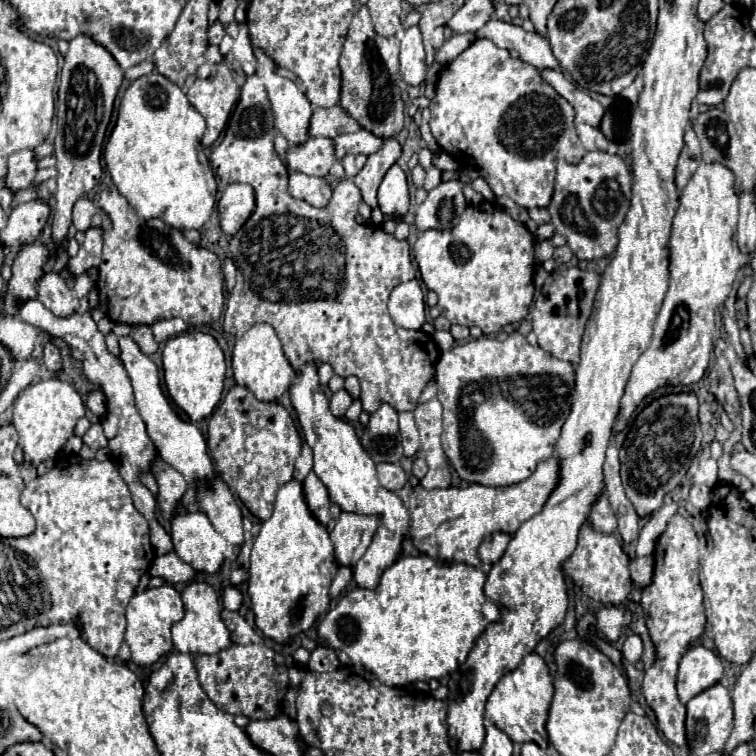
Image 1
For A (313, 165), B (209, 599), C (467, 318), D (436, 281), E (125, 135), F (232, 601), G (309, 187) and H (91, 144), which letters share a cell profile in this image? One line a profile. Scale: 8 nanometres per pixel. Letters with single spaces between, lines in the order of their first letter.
A
B
C D
E
F
G
H

